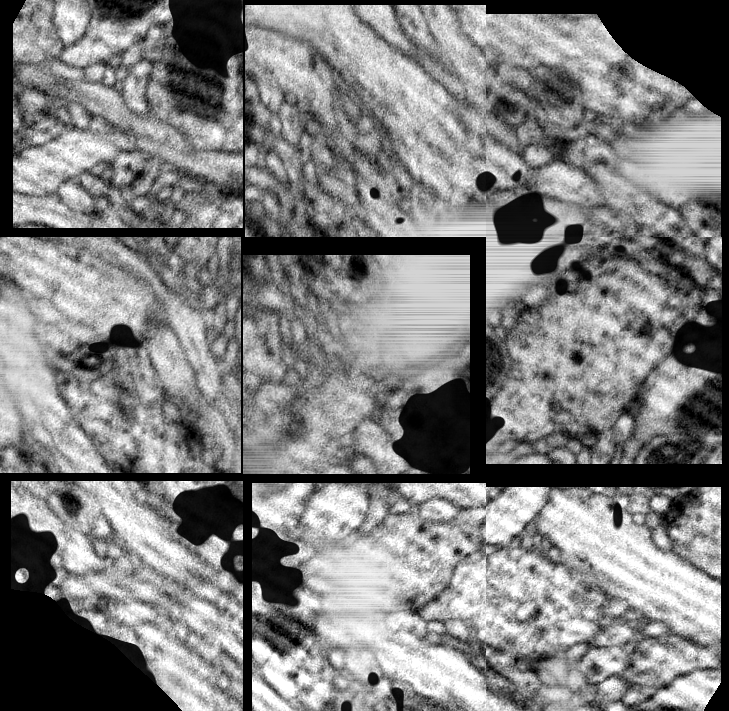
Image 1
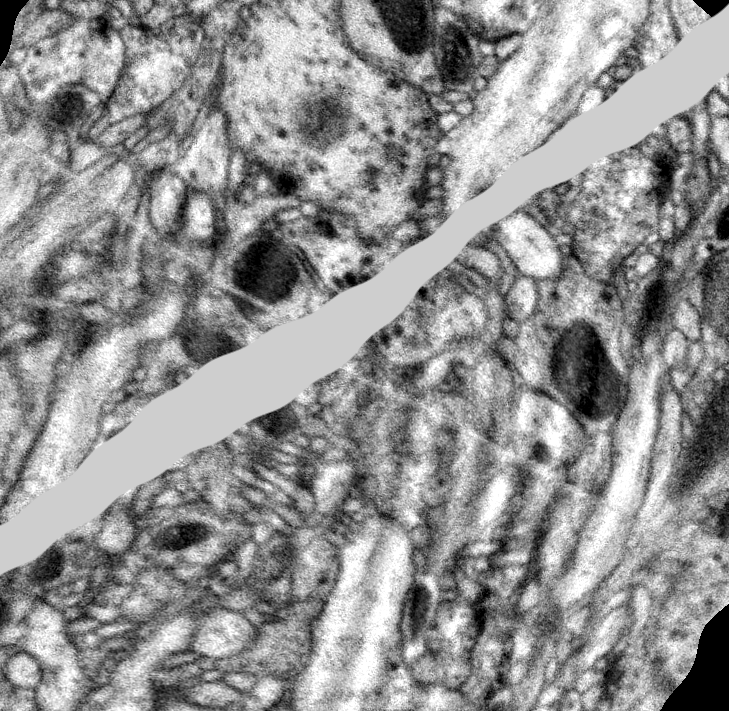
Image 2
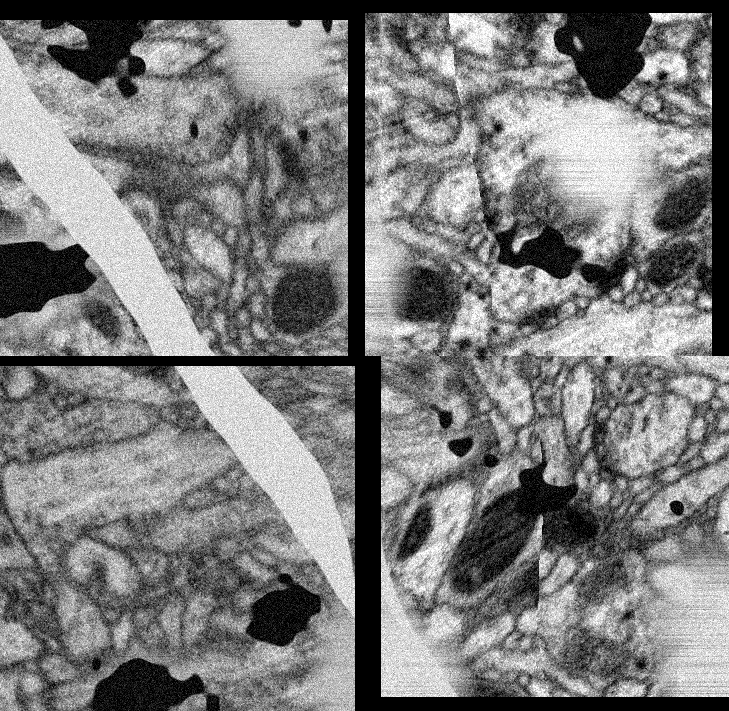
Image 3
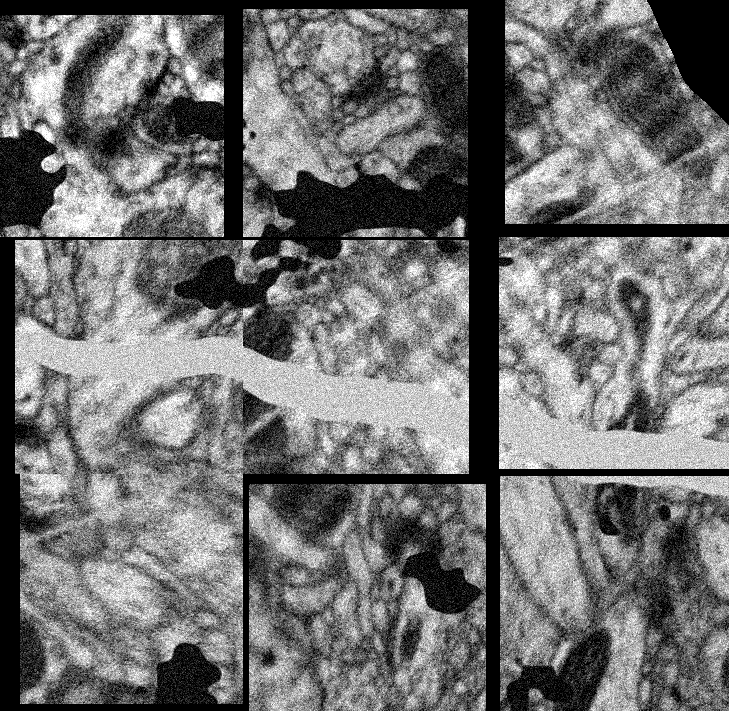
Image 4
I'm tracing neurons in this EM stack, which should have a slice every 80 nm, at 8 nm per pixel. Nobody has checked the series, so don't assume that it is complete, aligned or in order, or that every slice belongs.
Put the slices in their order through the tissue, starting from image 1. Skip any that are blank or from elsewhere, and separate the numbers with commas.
1, 2, 3, 4

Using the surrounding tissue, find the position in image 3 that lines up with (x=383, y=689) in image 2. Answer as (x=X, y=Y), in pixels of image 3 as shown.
(x=50, y=533)

